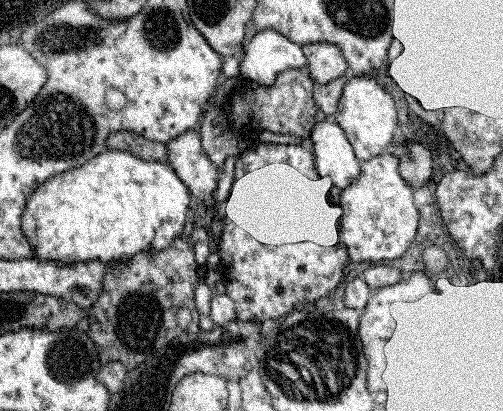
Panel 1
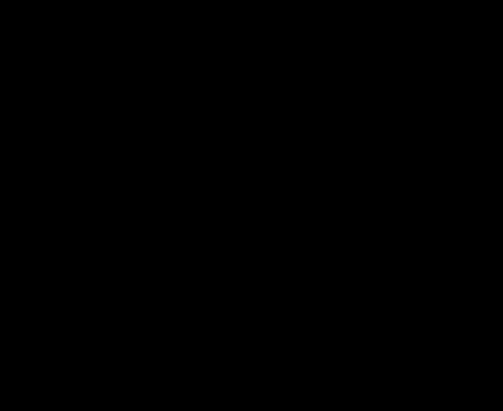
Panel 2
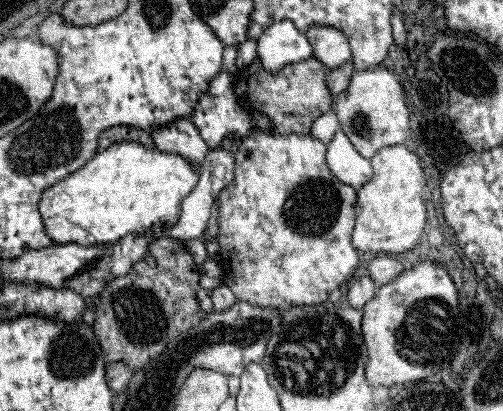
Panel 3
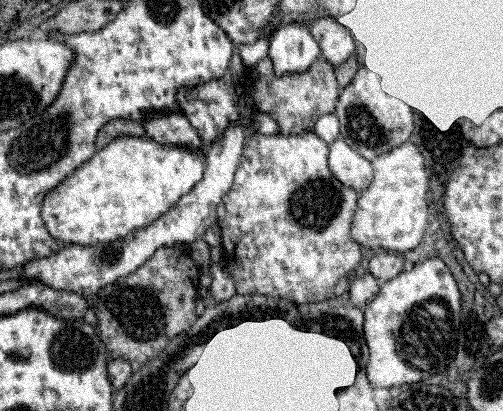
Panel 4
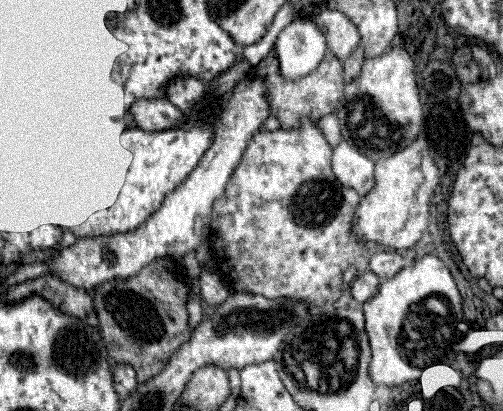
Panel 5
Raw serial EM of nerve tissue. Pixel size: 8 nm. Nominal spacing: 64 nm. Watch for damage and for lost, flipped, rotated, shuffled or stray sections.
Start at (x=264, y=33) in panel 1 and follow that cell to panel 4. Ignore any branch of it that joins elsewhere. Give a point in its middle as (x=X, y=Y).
(x=293, y=49)

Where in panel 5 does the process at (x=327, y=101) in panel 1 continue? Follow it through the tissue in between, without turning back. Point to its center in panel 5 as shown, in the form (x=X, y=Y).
(x=352, y=67)

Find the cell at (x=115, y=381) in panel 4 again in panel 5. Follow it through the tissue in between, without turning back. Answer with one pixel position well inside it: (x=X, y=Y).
(x=126, y=383)

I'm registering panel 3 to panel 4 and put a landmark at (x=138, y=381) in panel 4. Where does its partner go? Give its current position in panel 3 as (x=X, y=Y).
(x=142, y=382)

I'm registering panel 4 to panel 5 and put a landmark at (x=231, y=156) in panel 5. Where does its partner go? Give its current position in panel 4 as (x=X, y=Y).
(x=235, y=163)

